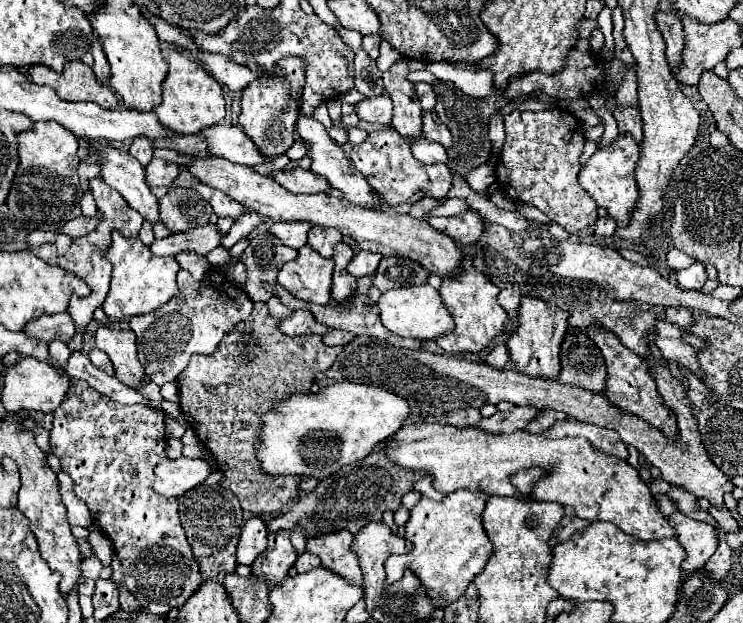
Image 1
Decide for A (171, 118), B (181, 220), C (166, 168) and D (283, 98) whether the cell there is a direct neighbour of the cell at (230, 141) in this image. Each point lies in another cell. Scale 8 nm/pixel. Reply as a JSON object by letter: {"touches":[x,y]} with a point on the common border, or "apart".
{"A":{"touches":[209,126]},"B":"apart","C":"apart","D":{"touches":[255,143]}}

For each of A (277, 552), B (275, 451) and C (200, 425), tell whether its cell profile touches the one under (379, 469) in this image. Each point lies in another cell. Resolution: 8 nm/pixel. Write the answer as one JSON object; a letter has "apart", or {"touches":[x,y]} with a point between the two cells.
{"A":{"touches":[279,529]},"B":{"touches":[351,463]},"C":{"touches":[287,506]}}

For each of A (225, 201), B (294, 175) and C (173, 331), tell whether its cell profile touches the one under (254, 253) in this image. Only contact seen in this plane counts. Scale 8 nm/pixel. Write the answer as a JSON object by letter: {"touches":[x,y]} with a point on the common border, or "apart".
{"A":"apart","B":"apart","C":{"touches":[247,294]}}

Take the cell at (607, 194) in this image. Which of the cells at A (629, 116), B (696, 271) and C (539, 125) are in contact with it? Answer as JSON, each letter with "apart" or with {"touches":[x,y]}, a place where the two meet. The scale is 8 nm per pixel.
{"A":{"touches":[630,136]},"B":"apart","C":{"touches":[585,189]}}

